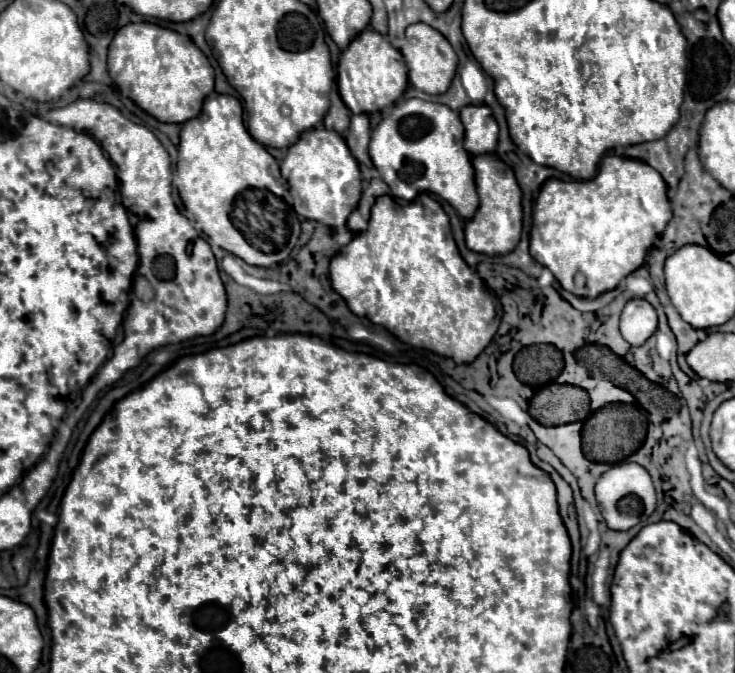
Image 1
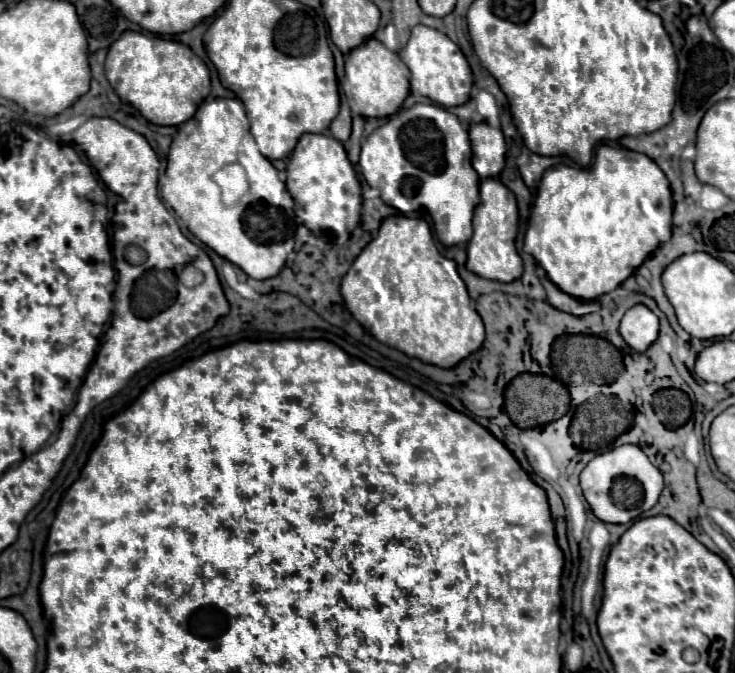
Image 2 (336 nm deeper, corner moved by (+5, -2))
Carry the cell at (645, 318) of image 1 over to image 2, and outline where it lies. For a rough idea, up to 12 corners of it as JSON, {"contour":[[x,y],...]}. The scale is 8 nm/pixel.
{"contour":[[637,304],[619,332],[635,352],[657,340],[659,318]]}

